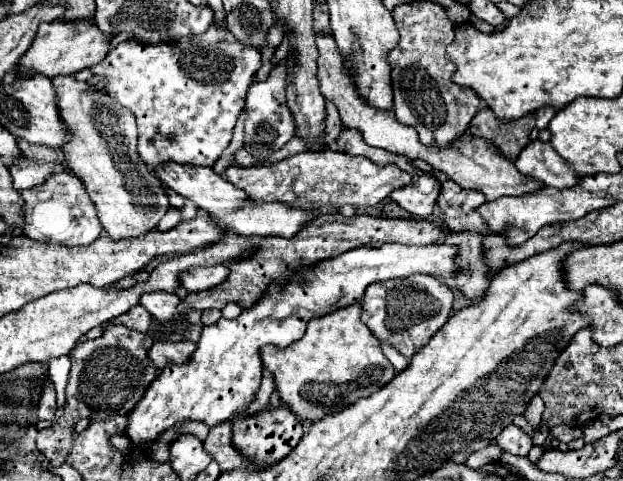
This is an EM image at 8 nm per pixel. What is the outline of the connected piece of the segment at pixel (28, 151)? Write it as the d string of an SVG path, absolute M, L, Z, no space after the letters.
M18 139L18 147L22 151L24 157L28 157L30 161L56 161L58 153L50 147L42 147L42 145L32 145L26 143L24 139Z

